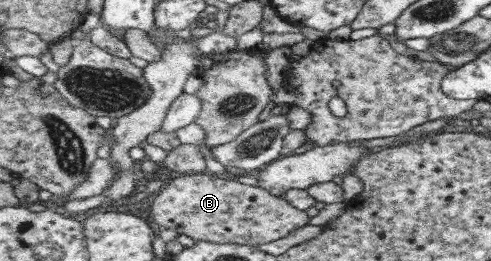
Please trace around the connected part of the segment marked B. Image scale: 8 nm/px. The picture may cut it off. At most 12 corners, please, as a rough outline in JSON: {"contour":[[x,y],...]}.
{"contour":[[183,174],[151,206],[193,240],[265,245],[309,223],[260,186]]}

